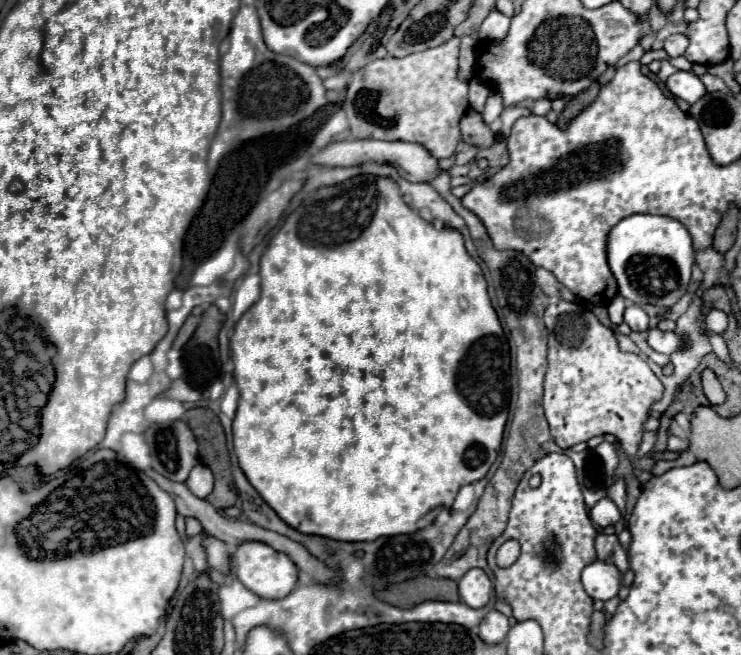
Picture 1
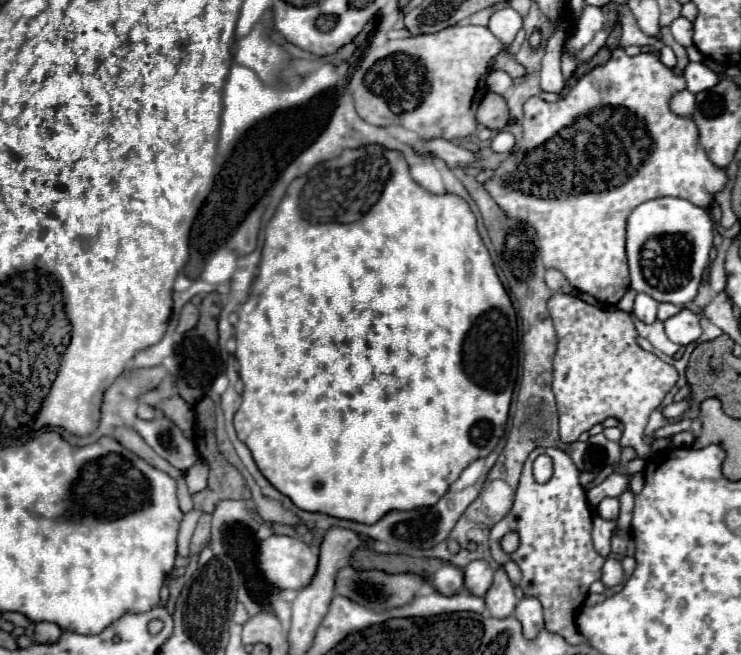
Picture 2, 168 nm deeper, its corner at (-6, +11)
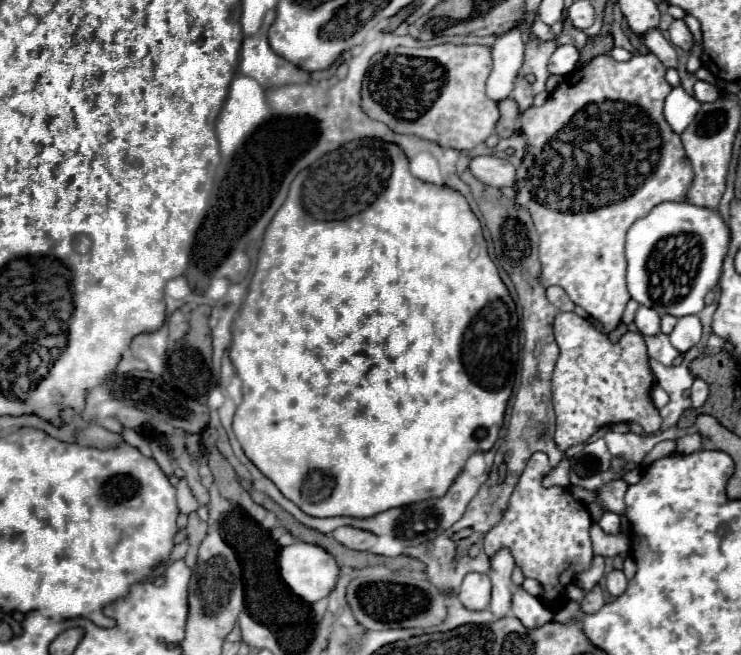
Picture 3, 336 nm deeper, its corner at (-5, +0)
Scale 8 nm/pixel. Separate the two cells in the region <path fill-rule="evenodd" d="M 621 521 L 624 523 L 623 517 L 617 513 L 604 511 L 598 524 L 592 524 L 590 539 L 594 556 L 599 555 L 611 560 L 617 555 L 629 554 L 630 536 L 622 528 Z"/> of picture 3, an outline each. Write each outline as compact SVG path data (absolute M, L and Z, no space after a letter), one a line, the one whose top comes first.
M604 511L598 524L605 533L616 534L619 533L619 530L623 527L623 525L621 525L621 521L624 523L623 517L617 515L617 513Z
M592 524L590 539L594 556L599 555L611 560L617 555L629 554L630 552L630 536L623 528L619 530L619 533L610 534L602 531L599 524Z

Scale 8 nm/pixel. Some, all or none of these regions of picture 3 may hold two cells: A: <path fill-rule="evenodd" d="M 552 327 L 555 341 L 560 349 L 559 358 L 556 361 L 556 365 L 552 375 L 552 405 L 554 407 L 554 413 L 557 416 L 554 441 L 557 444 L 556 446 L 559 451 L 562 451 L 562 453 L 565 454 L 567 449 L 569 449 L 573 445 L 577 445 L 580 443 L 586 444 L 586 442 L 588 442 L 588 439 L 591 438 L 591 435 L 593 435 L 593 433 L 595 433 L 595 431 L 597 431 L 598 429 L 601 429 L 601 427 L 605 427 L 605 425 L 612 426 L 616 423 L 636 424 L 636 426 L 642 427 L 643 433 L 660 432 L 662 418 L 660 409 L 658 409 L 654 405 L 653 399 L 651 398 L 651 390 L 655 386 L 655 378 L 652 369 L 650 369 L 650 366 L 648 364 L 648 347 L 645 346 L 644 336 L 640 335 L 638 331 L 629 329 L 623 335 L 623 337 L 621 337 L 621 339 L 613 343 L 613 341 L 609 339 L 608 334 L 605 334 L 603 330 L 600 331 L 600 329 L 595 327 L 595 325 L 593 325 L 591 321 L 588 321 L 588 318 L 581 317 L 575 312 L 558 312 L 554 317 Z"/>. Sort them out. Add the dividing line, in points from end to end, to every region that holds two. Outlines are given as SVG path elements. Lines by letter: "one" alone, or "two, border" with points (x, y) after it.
A: one

